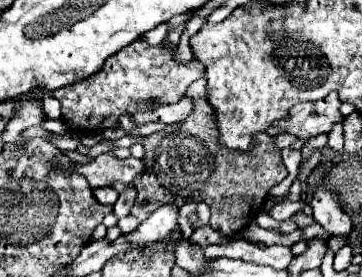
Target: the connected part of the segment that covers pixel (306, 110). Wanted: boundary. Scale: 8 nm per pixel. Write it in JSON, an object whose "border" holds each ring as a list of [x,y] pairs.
{"border":[[[332,91],[320,101],[294,105],[288,117],[274,121],[274,127],[284,129],[286,133],[292,133],[298,139],[306,141],[314,135],[328,133],[336,123],[344,121],[344,115],[340,113],[340,105],[342,101],[338,99],[338,93]]]}

